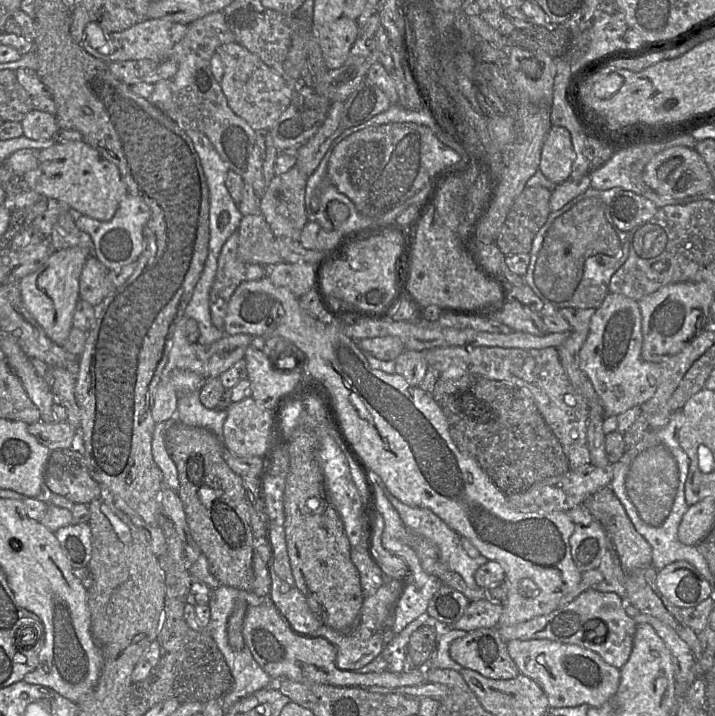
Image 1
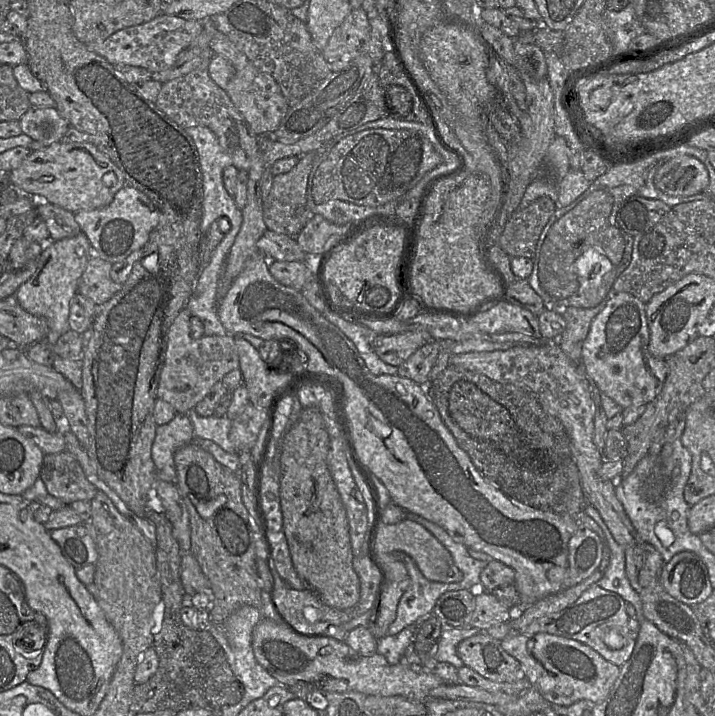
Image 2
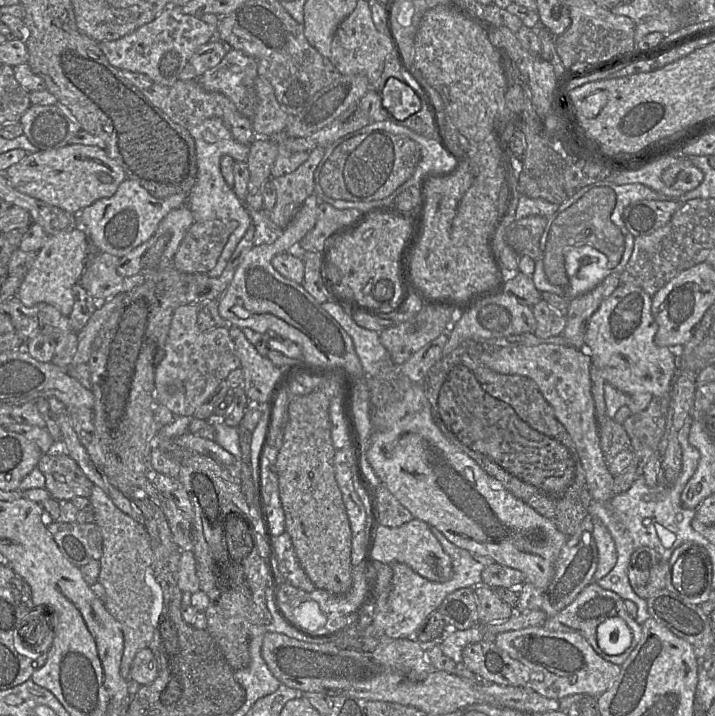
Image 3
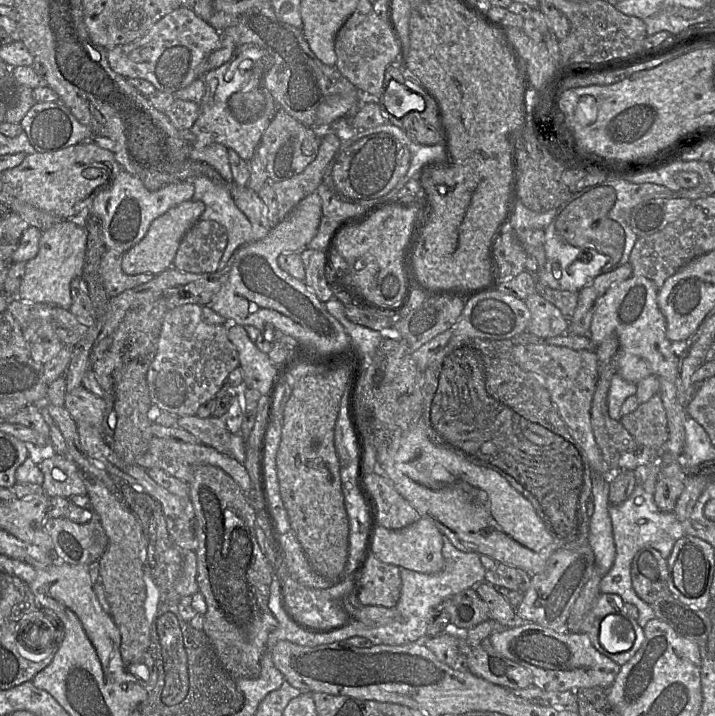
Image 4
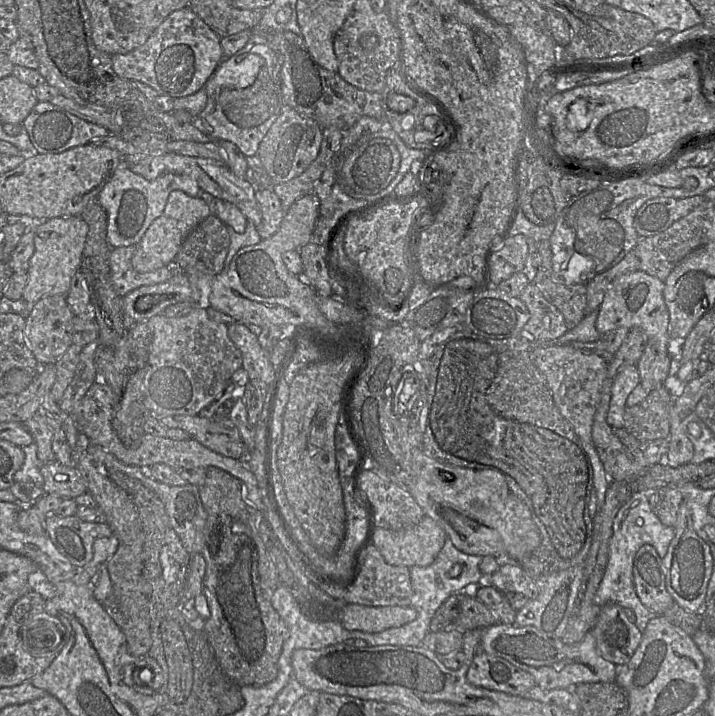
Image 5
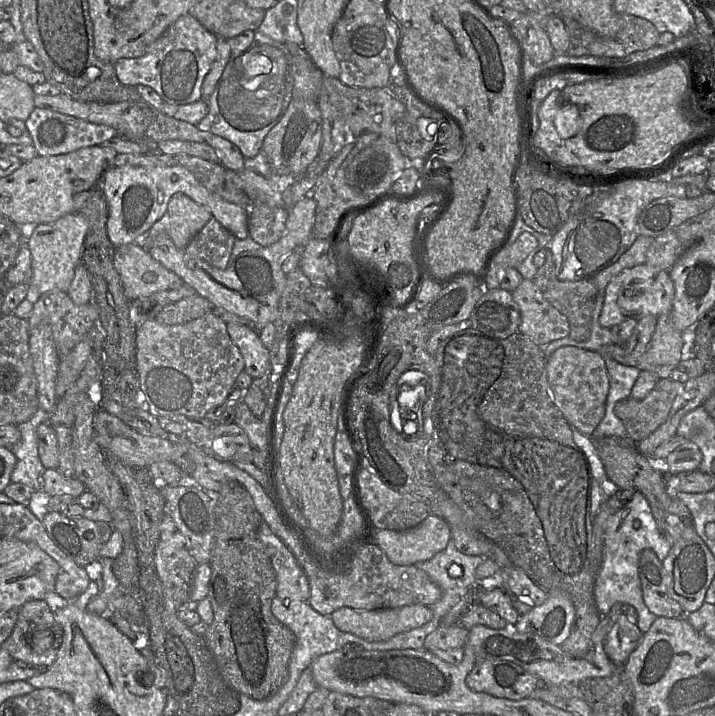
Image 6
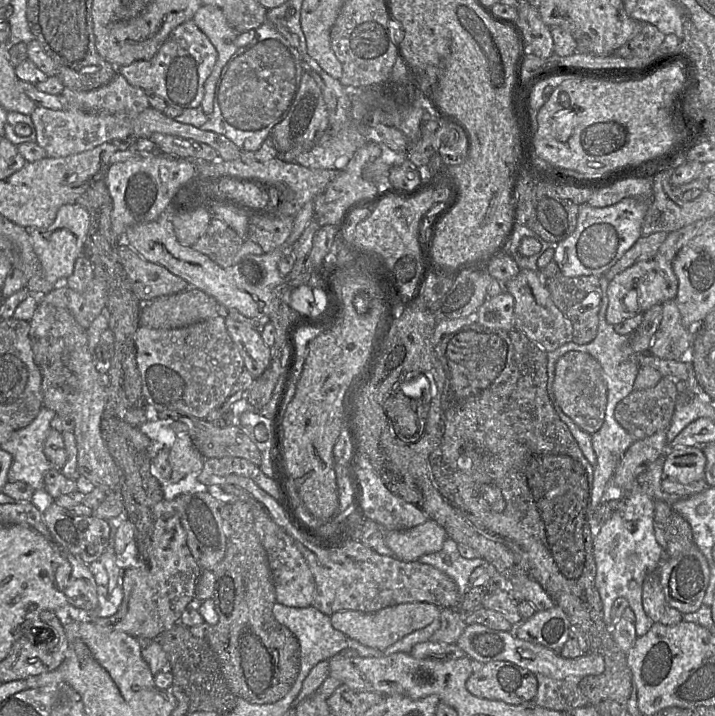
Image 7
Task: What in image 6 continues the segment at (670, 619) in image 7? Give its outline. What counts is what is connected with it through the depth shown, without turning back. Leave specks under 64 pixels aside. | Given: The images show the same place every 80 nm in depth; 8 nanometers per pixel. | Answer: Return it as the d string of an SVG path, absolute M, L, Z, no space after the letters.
M644 549L640 553L638 572L643 601L653 614L668 618L684 615L681 605L668 592L662 561L652 549Z

